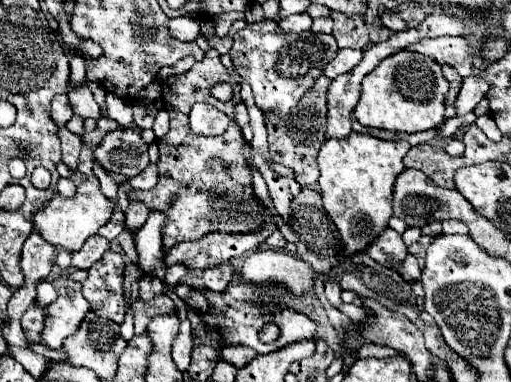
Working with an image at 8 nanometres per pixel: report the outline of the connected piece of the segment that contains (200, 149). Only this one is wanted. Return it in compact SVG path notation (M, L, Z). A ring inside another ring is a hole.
M209 49L205 61L195 63L183 75L171 75L163 85L163 103L171 115L171 129L165 137L157 139L159 147L159 183L149 190L133 189L131 199L143 201L149 209L159 209L167 213L167 223L163 227L163 245L165 251L179 241L195 241L205 233L239 233L255 231L259 227L259 209L253 193L247 189L253 185L251 169L243 157L243 135L241 128L232 123L221 136L199 137L189 129L189 111L197 101L205 101L227 115L233 113L233 107L241 101L239 85L231 81L225 67L221 65L219 53ZM215 83L231 83L233 99L221 103L211 95Z

